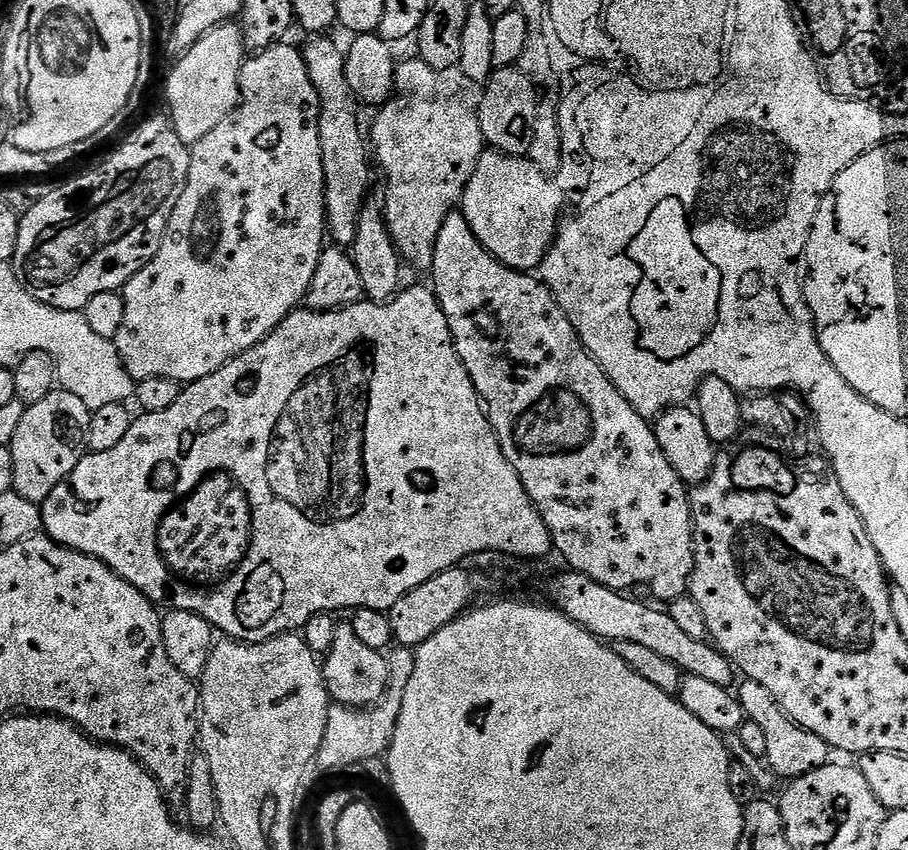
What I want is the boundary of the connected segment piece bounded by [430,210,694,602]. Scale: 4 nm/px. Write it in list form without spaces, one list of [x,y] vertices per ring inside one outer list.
[[[453,210],[442,222],[442,228],[438,230],[438,238],[434,242],[434,258],[430,269],[432,281],[431,287],[436,293],[436,301],[442,306],[442,314],[446,314],[446,322],[452,331],[452,343],[456,345],[456,353],[460,355],[460,361],[466,366],[470,378],[476,387],[476,393],[480,395],[480,402],[488,413],[488,421],[492,429],[496,431],[498,442],[502,446],[502,454],[506,454],[506,462],[514,466],[526,494],[532,500],[533,506],[540,512],[540,517],[546,522],[546,526],[552,535],[552,547],[558,553],[564,555],[564,560],[573,572],[581,572],[594,582],[598,582],[607,588],[613,588],[616,592],[627,593],[628,588],[640,588],[648,584],[648,588],[663,602],[677,600],[679,596],[689,591],[692,579],[692,505],[690,492],[684,481],[674,474],[674,466],[662,454],[662,446],[658,446],[658,438],[653,425],[643,416],[639,416],[622,398],[622,394],[610,382],[610,378],[598,366],[598,362],[584,349],[584,343],[574,330],[570,318],[558,306],[558,302],[552,296],[550,289],[544,285],[543,280],[527,272],[518,272],[515,268],[508,268],[498,258],[494,258],[478,242],[474,230],[466,222],[463,211]]]

